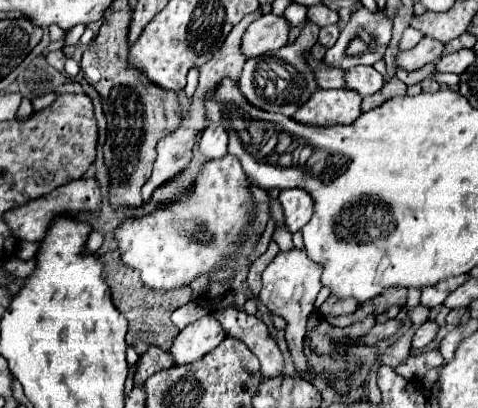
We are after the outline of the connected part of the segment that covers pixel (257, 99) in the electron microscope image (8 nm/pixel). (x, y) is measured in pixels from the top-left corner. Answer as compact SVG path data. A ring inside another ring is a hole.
M257 57L249 59L241 71L241 79L239 79L239 85L241 85L241 91L243 95L249 99L249 103L261 107L261 109L275 109L265 97L263 93L257 91L257 85L255 85L255 71L257 71Z

